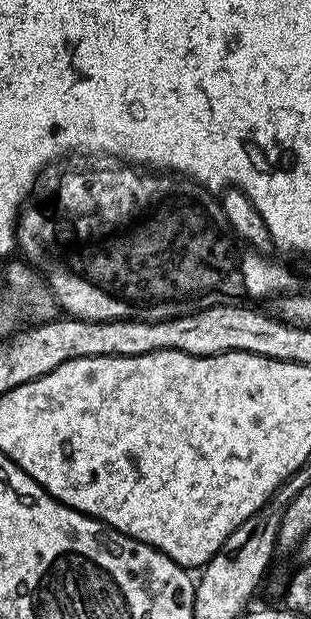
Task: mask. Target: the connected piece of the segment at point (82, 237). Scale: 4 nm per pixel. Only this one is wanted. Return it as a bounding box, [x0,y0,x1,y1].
[17,164,293,322]

